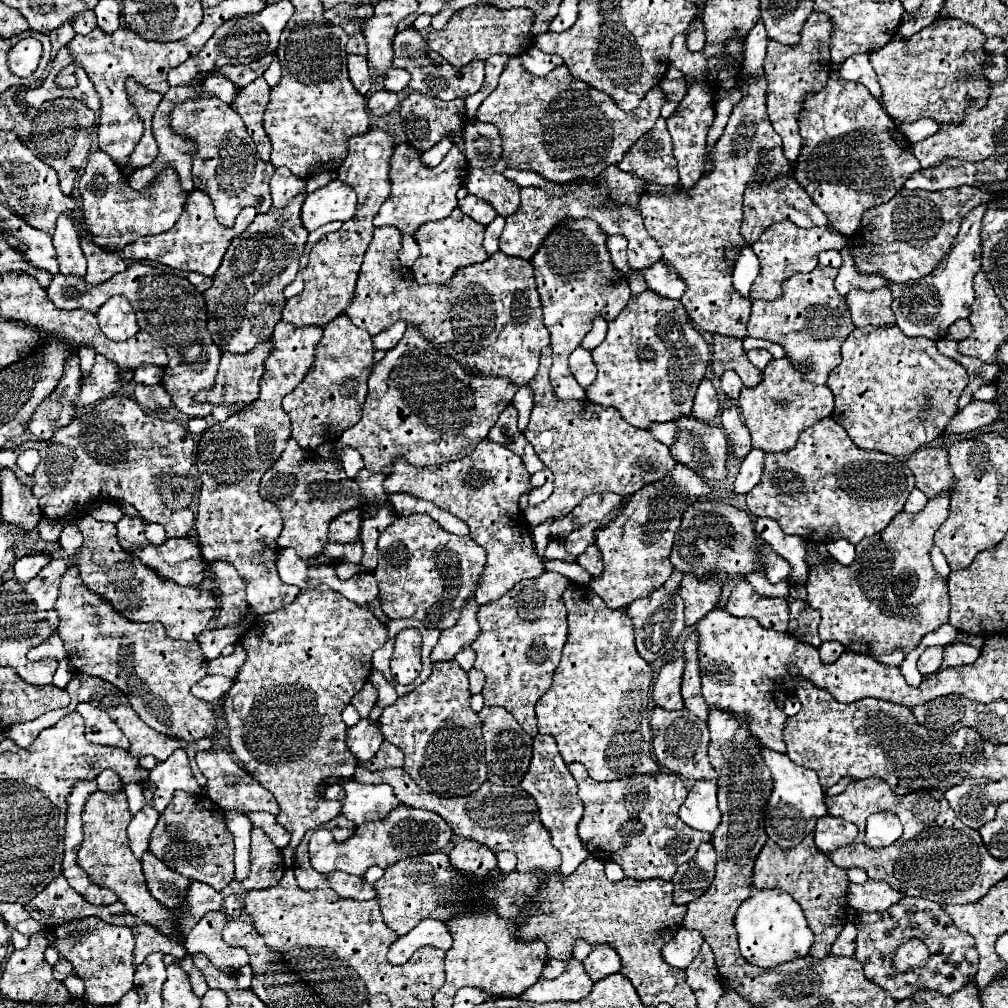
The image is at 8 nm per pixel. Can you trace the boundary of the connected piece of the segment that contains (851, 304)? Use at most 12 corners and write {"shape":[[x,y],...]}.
{"shape":[[890,288],[852,290],[846,302],[856,326],[894,324]]}

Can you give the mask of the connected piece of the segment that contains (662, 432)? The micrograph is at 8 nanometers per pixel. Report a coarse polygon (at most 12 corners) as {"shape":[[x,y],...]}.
{"shape":[[672,422],[650,424],[656,440],[670,446],[676,438],[676,426]]}

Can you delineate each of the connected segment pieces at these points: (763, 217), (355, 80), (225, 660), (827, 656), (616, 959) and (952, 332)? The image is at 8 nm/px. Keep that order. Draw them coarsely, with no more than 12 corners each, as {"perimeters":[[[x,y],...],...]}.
{"perimeters":[[[794,178],[752,184],[740,234],[754,244],[782,220],[832,228]],[[348,56],[350,82],[360,94],[372,88],[364,56]],[[242,642],[234,644],[230,656],[218,656],[208,664],[208,674],[230,680],[246,660]],[[822,642],[818,648],[822,662],[838,660],[844,646],[838,642]],[[594,944],[584,970],[594,982],[620,972],[610,944]],[[958,320],[948,328],[946,336],[952,340],[964,340],[972,332],[968,320]]]}

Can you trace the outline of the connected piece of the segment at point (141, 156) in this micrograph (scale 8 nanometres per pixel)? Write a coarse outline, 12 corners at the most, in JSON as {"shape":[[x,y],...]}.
{"shape":[[150,126],[130,154],[124,176],[148,166],[158,154]]}

